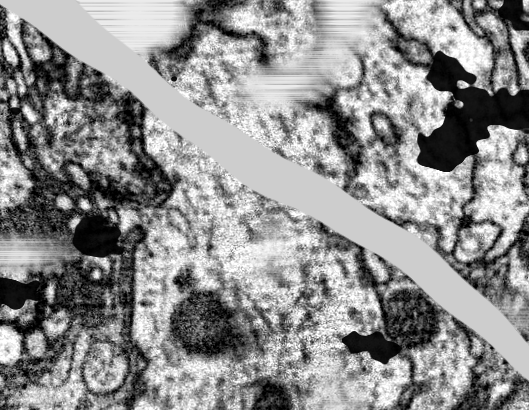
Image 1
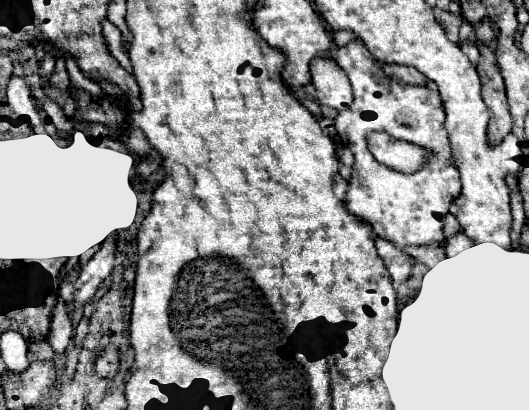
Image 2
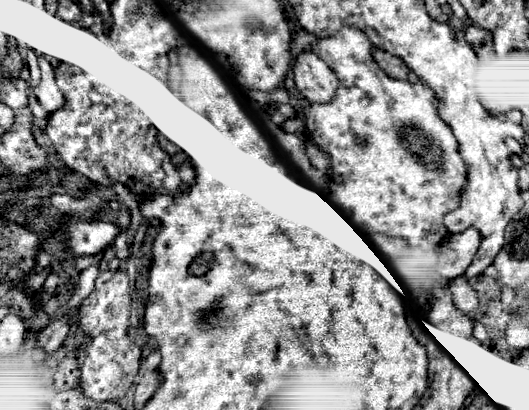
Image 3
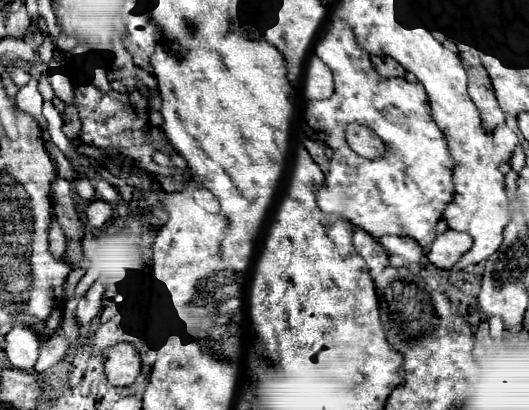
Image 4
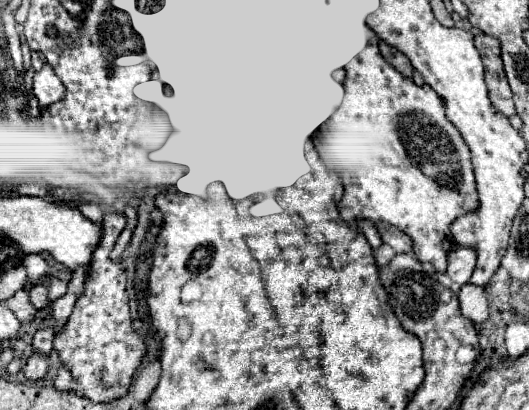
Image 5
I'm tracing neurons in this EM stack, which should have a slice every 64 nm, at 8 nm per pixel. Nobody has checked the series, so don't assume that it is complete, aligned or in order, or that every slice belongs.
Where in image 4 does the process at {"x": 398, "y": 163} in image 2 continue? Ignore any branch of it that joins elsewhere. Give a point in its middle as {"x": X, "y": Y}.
{"x": 369, "y": 144}

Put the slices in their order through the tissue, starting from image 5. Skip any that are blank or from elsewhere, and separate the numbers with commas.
5, 3, 1, 4, 2

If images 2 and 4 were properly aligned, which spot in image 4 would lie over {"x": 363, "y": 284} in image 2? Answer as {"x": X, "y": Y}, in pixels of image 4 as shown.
{"x": 342, "y": 278}

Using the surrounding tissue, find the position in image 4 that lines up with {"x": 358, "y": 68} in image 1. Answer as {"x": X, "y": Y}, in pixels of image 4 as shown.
{"x": 327, "y": 77}

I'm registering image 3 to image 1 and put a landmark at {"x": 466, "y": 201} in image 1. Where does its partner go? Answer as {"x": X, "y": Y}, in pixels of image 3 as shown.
{"x": 450, "y": 209}

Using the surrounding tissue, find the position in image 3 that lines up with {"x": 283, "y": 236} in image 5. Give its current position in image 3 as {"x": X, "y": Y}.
{"x": 294, "y": 235}

